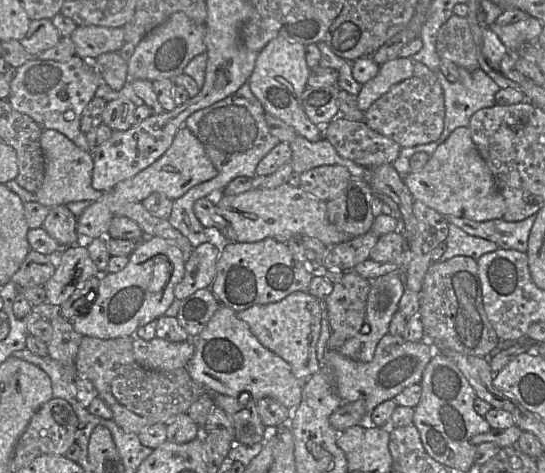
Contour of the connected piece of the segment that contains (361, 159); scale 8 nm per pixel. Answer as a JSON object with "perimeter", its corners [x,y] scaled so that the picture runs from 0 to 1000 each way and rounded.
{"perimeter":[[[628,239],[591,273],[593,292],[613,309],[624,330],[668,353],[721,347],[736,319],[736,309],[723,296],[688,279],[668,256],[635,252]]]}

